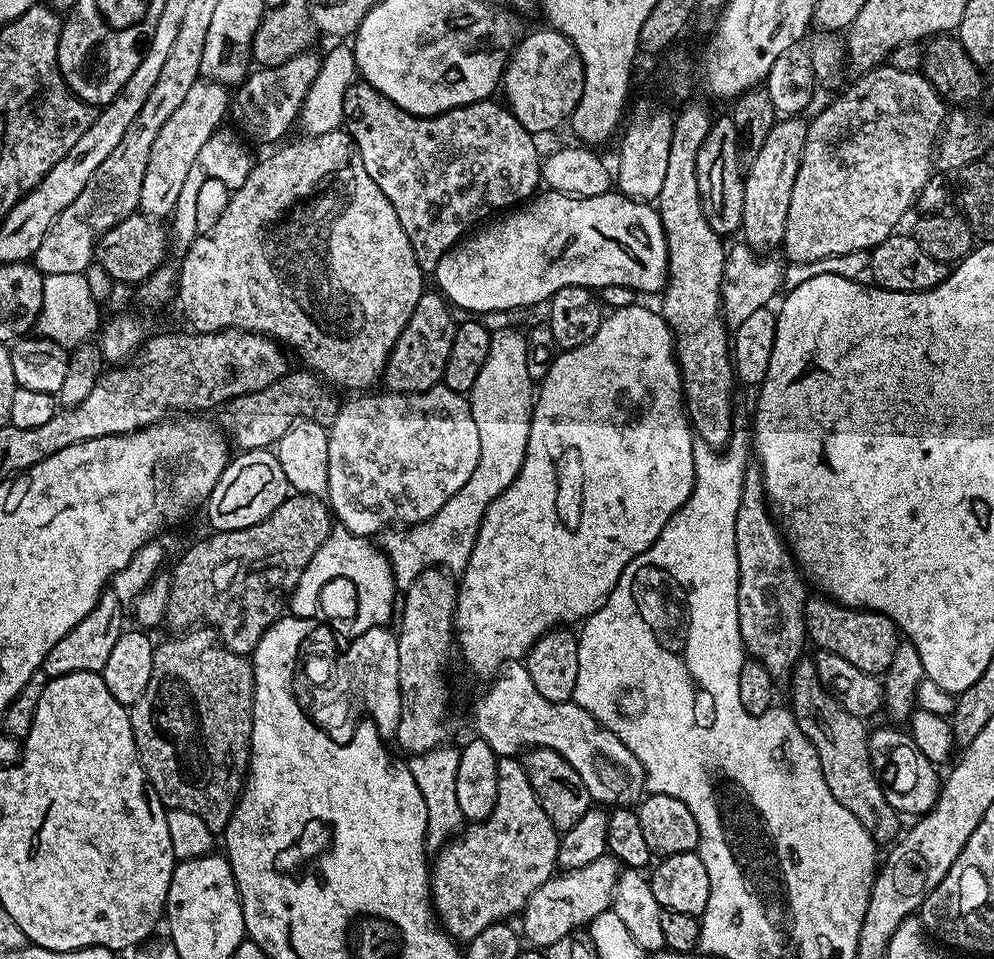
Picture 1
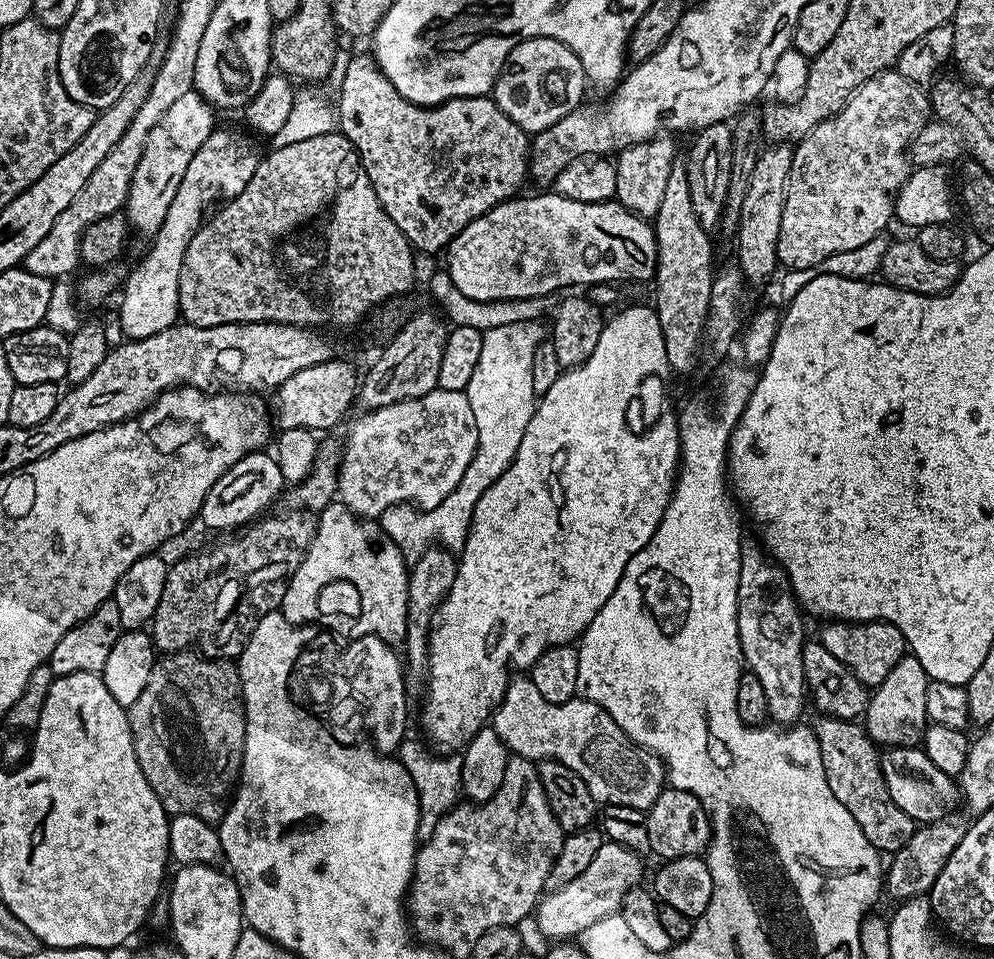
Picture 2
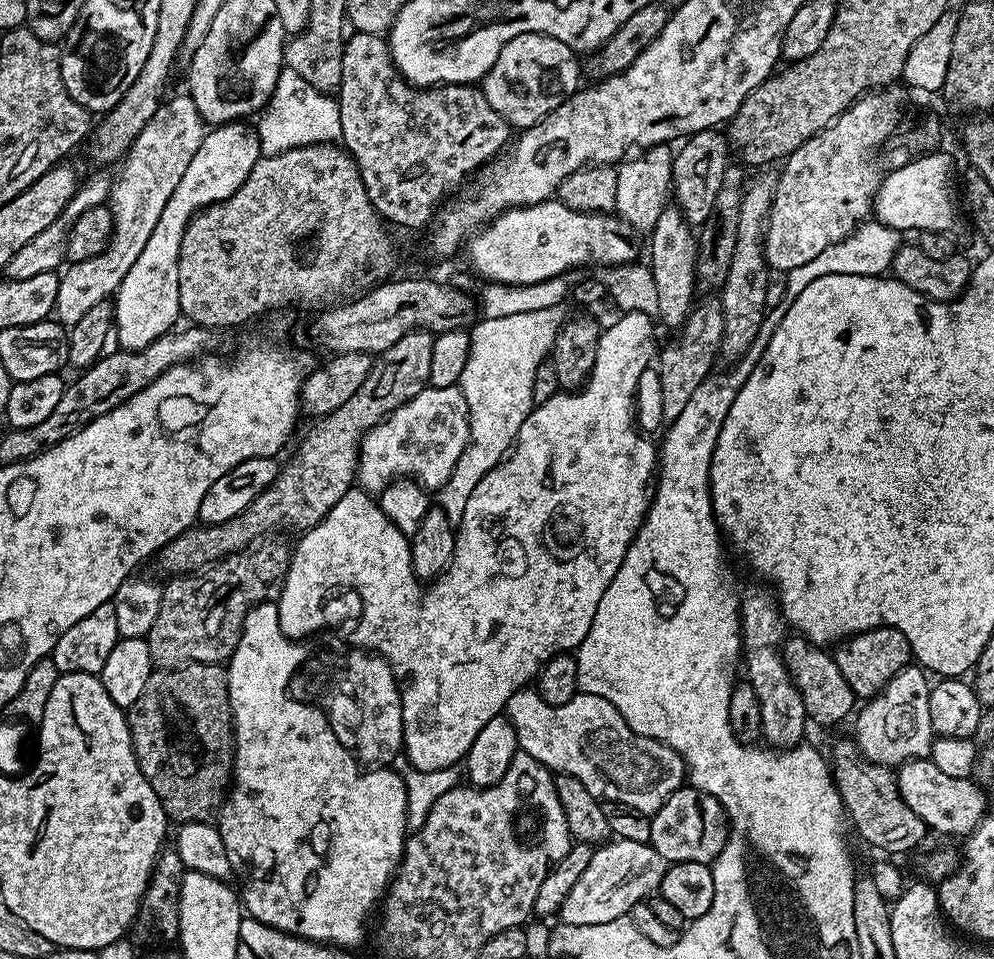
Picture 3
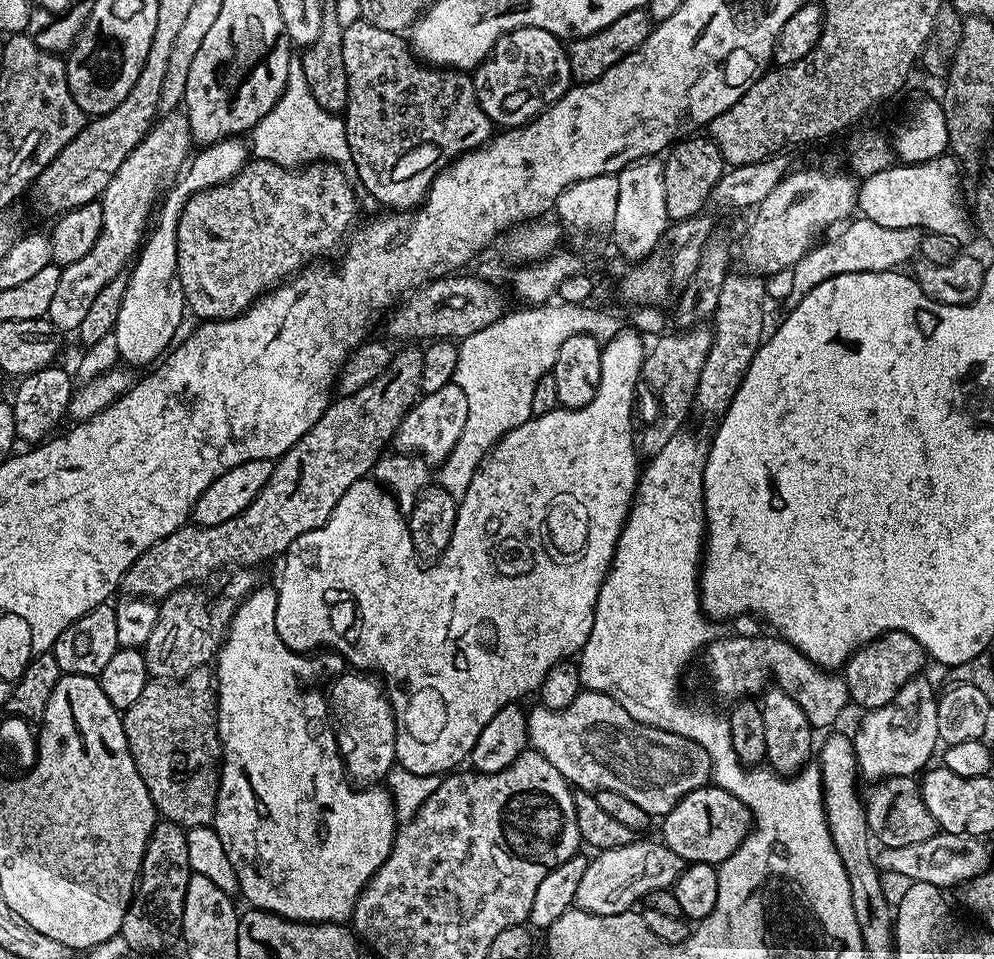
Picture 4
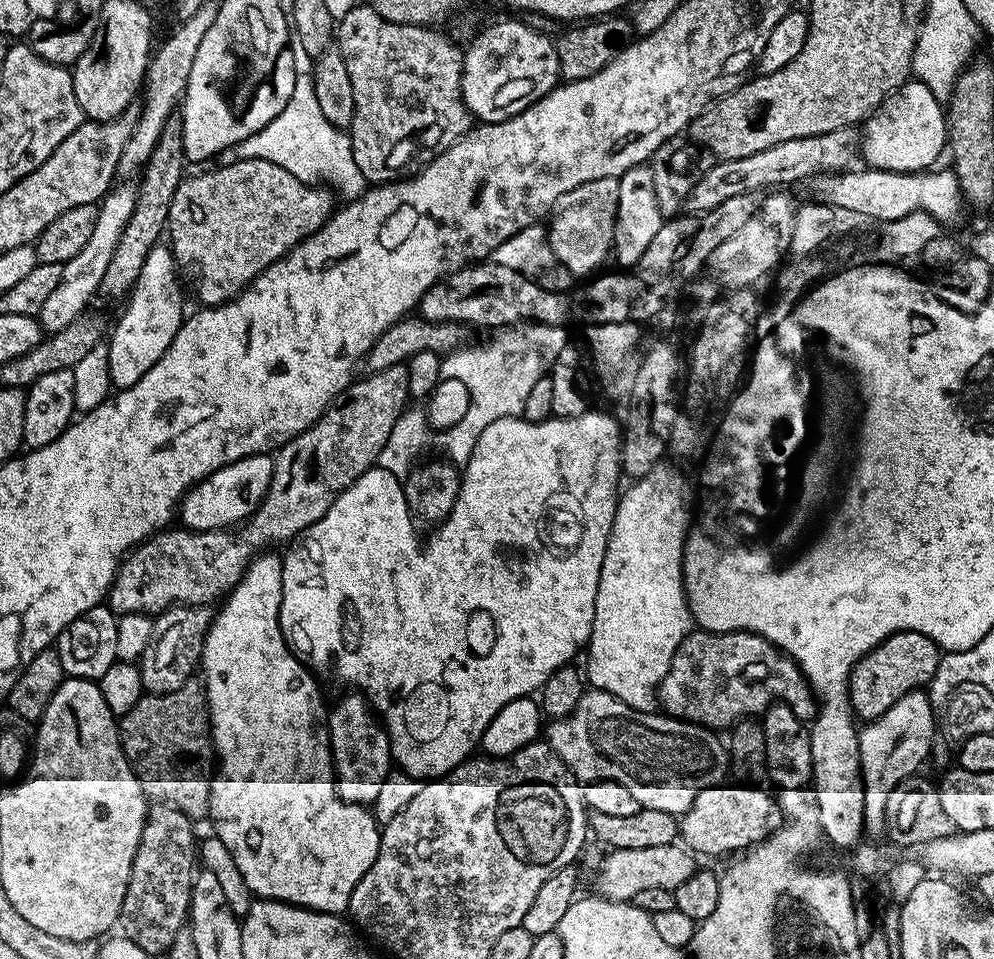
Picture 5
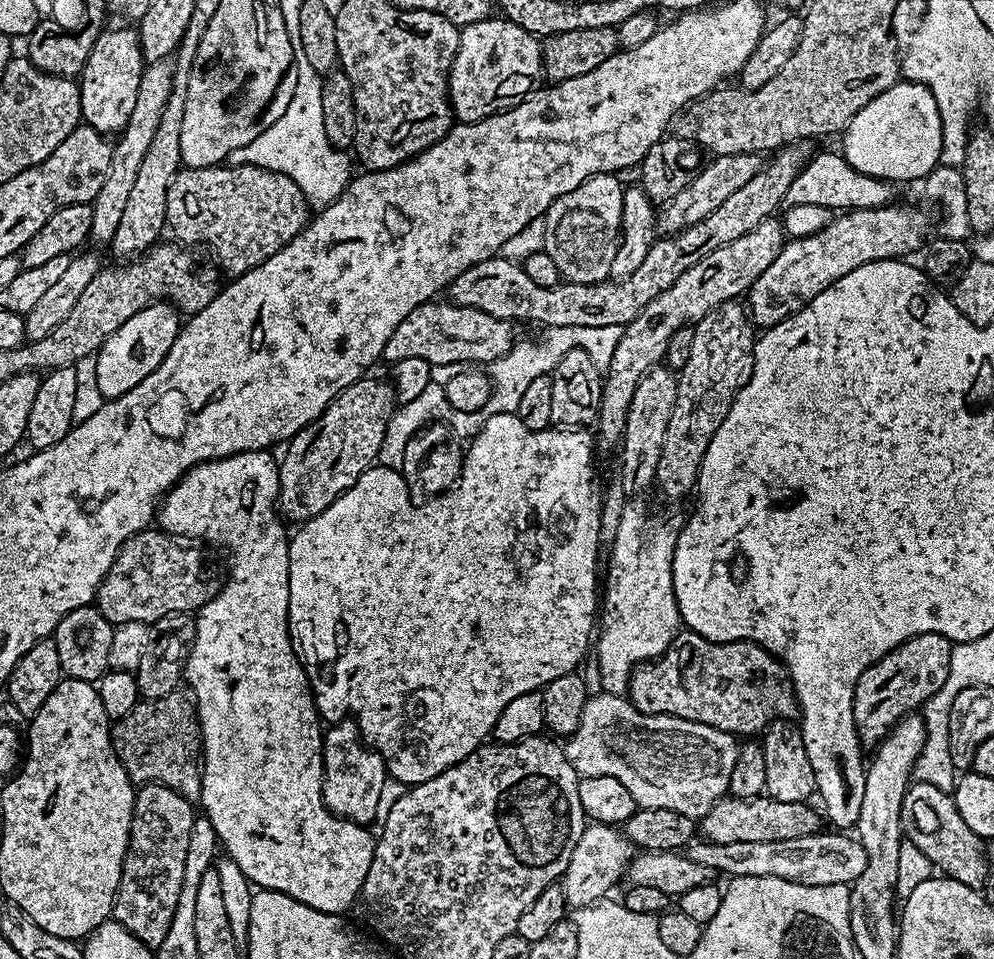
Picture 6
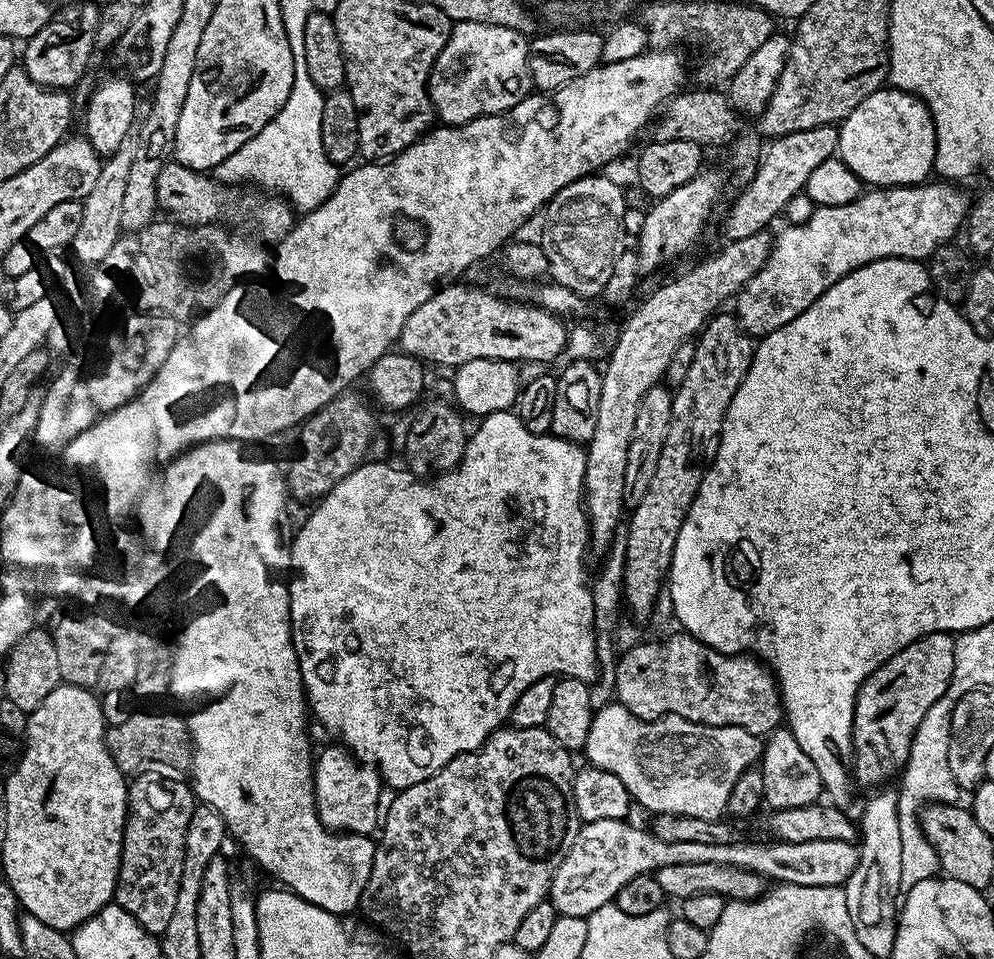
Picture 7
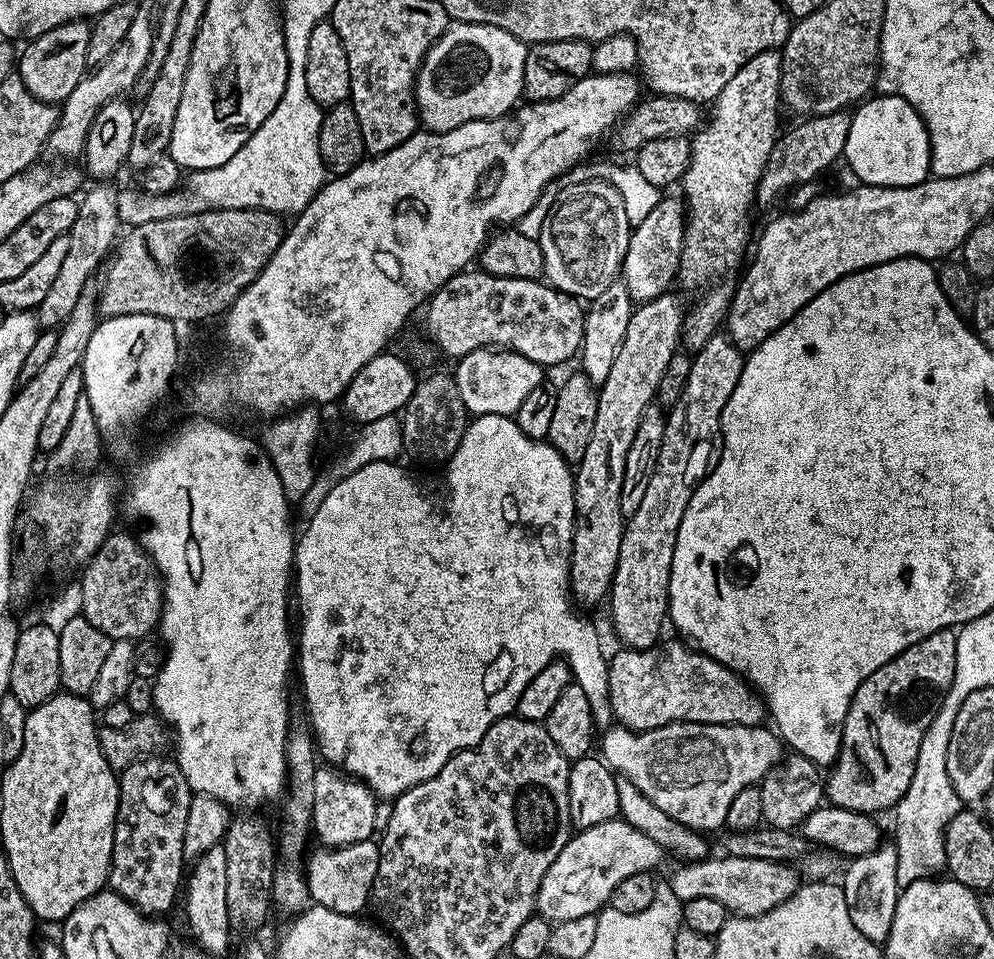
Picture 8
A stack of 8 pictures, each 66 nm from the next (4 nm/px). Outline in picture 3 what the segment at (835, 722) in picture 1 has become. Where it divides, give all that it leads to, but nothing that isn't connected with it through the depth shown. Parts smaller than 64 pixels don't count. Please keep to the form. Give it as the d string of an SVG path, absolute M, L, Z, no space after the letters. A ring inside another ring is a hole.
M848 738L848 740L840 740L832 748L832 756L830 752L830 767L832 769L832 779L836 781L836 792L840 795L840 803L842 805L843 811L846 813L847 819L850 821L852 819L852 824L856 827L856 832L865 840L868 844L873 844L876 848L881 848L884 852L908 852L911 848L916 848L920 844L920 839L926 835L926 829L924 827L924 822L918 814L914 814L914 810L910 810L910 806L906 806L906 802L902 797L900 797L900 791L896 785L896 778L891 767L882 764L871 764L866 757L860 755L860 749L856 747L855 739Z

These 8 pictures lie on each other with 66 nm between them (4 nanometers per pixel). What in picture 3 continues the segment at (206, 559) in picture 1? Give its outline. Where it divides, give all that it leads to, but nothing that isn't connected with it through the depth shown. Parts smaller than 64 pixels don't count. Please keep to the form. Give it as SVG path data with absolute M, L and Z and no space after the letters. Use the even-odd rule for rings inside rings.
M272 538L251 550L209 564L198 572L173 576L163 585L162 610L150 626L147 642L157 669L182 668L186 664L223 665L238 646L244 619L255 604L279 601L288 573L289 545Z

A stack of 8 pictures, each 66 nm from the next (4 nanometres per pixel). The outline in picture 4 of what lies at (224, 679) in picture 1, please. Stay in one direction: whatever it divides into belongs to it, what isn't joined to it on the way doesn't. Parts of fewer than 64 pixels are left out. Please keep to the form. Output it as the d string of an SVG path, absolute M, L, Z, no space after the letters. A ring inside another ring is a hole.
M211 667L190 670L181 680L152 680L142 690L134 706L123 709L124 733L134 766L146 782L146 790L157 813L165 821L187 830L207 828L216 819L216 795L220 789L222 749L216 717L216 685Z

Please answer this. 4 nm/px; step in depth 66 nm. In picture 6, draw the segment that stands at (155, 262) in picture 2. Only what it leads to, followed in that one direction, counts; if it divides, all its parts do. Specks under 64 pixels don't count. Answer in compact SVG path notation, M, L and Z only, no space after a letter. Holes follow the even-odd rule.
M157 302L149 308L138 310L134 318L122 322L122 326L118 326L118 330L114 330L110 338L106 338L106 342L95 355L98 389L101 394L113 400L126 394L126 390L138 386L138 382L142 382L142 378L149 376L166 358L174 338L180 333L181 323L181 313L167 302Z

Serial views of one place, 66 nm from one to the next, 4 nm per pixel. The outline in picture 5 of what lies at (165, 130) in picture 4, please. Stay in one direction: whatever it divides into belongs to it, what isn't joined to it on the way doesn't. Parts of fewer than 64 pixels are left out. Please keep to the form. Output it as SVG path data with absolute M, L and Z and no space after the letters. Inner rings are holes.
M124 182L119 186L113 187L103 200L99 201L98 222L94 222L94 234L90 234L90 242L86 242L86 247L79 253L74 254L74 258L70 258L70 262L66 262L62 270L62 279L58 281L58 286L54 286L52 293L46 297L46 303L42 305L42 310L38 317L41 328L45 333L51 334L58 330L66 330L66 326L70 326L70 322L74 322L74 318L85 315L89 311L88 303L93 299L97 299L100 291L100 283L102 282L102 274L106 274L106 266L110 266L110 258L114 258L114 250L118 246L118 238L122 238L122 230L126 230L126 222L130 222L130 214L134 214L134 202L136 201L136 188L131 183Z

